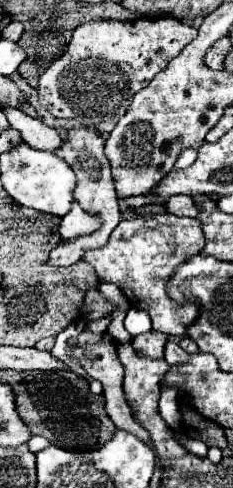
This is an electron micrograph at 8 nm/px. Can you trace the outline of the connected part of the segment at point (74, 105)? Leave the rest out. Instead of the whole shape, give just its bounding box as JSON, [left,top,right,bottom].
[39,17,197,133]

